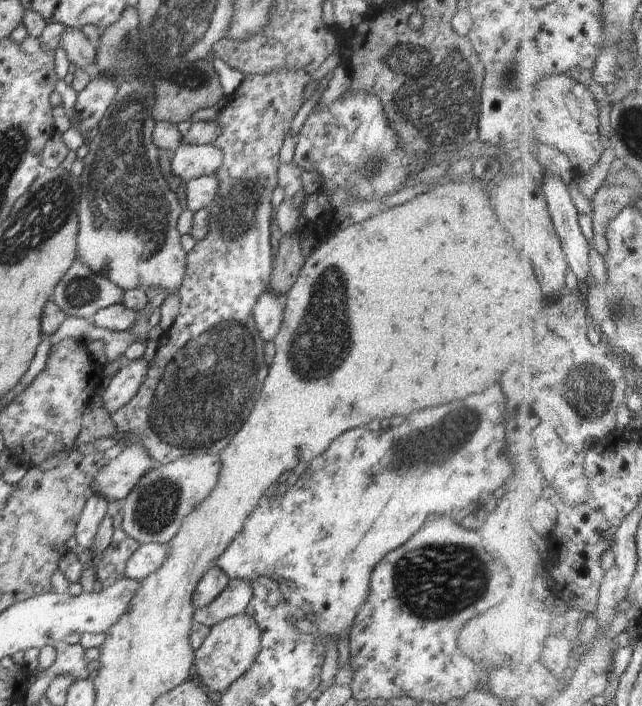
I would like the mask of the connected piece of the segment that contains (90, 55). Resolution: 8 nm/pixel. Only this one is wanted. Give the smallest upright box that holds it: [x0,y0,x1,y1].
[57,28,97,73]

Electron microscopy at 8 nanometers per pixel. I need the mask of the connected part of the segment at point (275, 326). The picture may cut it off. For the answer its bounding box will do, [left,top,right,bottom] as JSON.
[252,290,286,341]

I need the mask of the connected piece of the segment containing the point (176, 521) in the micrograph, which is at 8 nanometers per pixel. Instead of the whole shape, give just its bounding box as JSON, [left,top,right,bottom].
[121,455,221,544]

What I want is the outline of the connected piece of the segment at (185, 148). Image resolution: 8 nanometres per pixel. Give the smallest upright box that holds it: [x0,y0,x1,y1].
[172,144,223,182]

